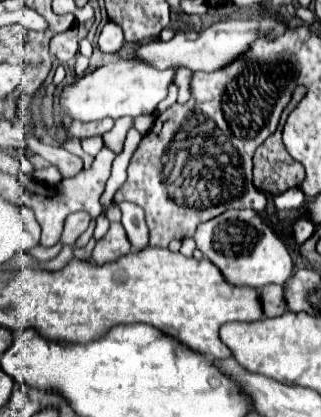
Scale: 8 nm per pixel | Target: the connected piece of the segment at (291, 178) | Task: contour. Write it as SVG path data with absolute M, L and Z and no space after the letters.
M292 102L282 114L278 130L254 154L254 186L266 194L282 194L288 188L298 187L305 178L304 167L288 156L282 146L282 124Z

